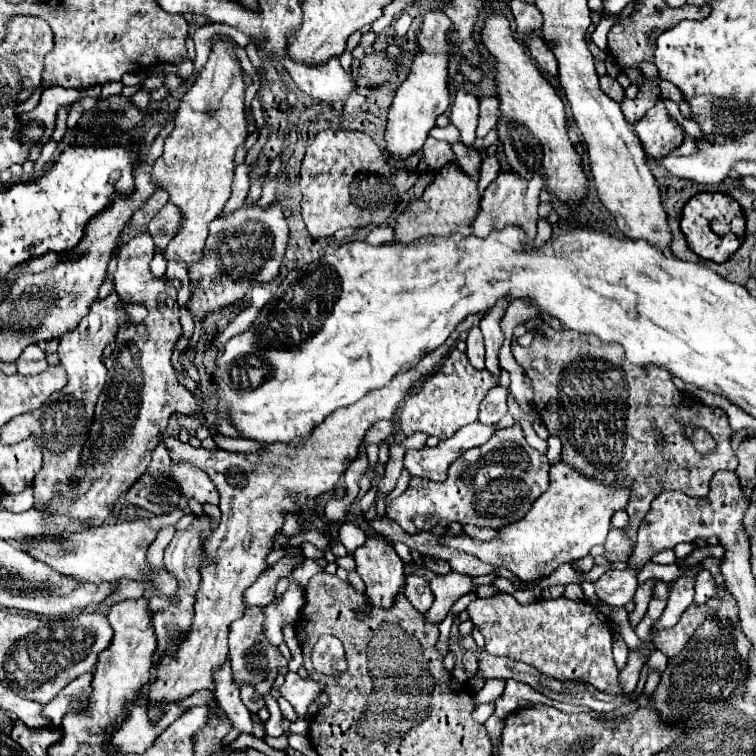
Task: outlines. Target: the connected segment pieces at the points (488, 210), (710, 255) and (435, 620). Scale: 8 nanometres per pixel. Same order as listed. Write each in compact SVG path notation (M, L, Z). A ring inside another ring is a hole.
M502 172L498 174L498 178L488 186L488 190L482 196L480 202L480 210L474 218L474 222L470 224L472 234L478 238L488 236L492 230L502 230L508 224L512 226L520 226L528 238L536 236L536 222L538 222L538 196L542 192L542 178L532 178L530 182L526 182L524 178L518 178L518 174L514 172Z
M702 192L696 194L694 198L688 200L688 204L684 206L684 214L682 214L682 232L686 234L688 246L704 260L712 260L712 262L726 262L742 244L742 236L744 236L744 214L740 204L728 196L728 194L710 194L710 192Z
M450 572L446 576L434 576L434 580L430 582L430 588L434 592L434 604L424 614L424 620L430 624L440 624L450 612L452 604L460 596L472 592L472 582L470 582L470 576Z

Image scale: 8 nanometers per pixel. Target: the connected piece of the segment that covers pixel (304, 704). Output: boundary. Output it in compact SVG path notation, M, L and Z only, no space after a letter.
M288 672L284 676L284 684L280 686L280 694L292 704L298 718L306 716L308 706L324 692L324 686L312 678L300 678L296 672Z

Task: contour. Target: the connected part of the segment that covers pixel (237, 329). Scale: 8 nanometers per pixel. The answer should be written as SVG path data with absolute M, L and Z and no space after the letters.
M248 306L246 310L242 310L242 312L228 324L228 328L218 336L218 340L216 340L218 350L222 350L222 346L224 346L232 336L236 336L236 334L248 330L248 328L252 326L252 322L254 322L256 316L258 316L258 310L256 310L254 306Z

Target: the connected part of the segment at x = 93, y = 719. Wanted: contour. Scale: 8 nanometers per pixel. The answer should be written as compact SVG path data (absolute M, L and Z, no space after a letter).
M126 600L114 604L110 610L110 624L114 628L114 640L98 656L98 664L92 678L92 692L88 696L88 706L82 710L72 710L62 720L62 730L116 730L128 718L130 706L140 698L144 684L150 682L152 654L156 650L156 636L150 622L148 602Z

